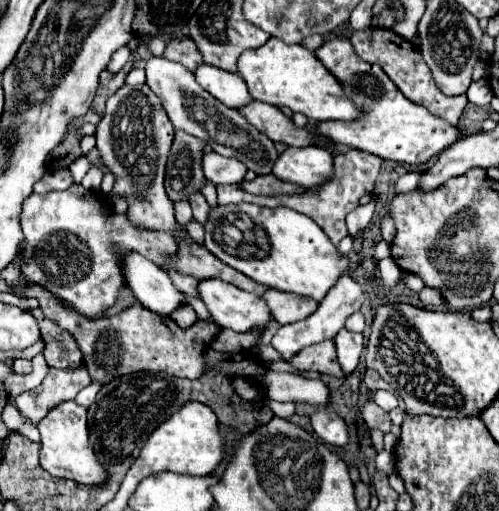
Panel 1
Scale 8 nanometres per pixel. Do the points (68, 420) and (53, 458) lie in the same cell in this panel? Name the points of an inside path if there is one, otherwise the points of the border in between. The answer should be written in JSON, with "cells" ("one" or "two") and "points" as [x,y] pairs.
{"cells":"one","points":[[68,439]]}

